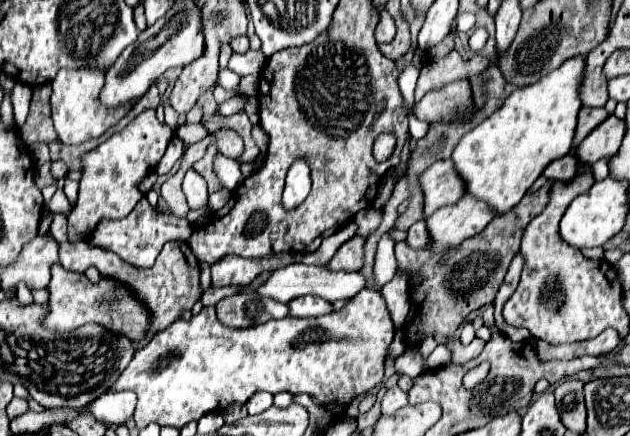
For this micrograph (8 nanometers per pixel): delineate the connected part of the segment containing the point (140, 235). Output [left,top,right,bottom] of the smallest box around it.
[88,198,192,268]

